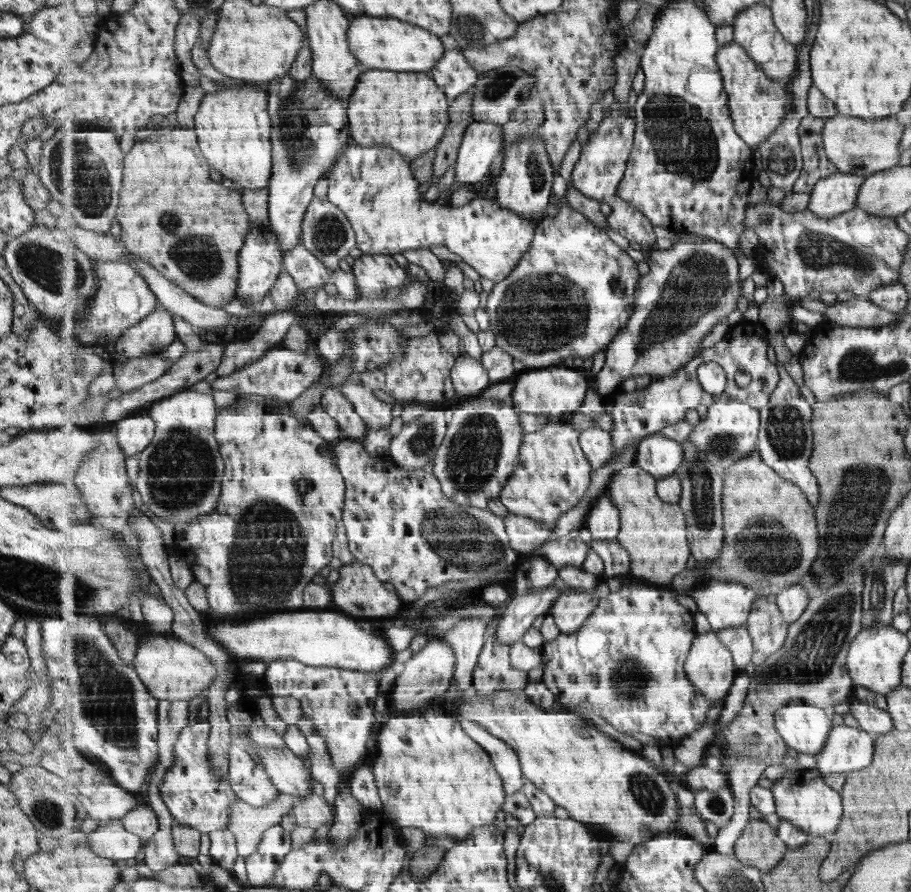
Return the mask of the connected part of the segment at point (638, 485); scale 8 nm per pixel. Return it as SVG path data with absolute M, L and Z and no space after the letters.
M633 464L614 474L607 495L614 499L622 517L622 529L617 539L630 554L631 573L645 583L669 586L687 568L692 548L682 507L659 498L658 481L653 474Z

